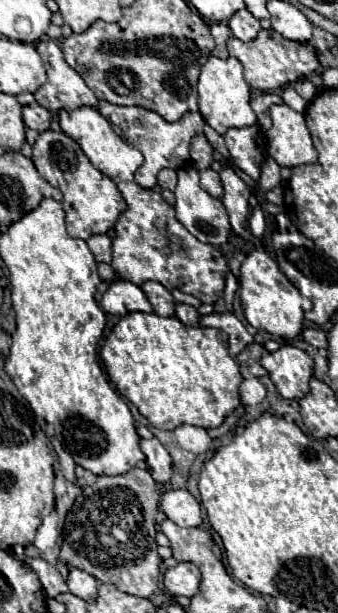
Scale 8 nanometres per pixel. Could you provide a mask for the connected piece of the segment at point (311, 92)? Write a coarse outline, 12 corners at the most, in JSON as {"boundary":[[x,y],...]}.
{"boundary":[[309,80],[295,82],[297,94],[305,100],[311,100],[317,92]]}

